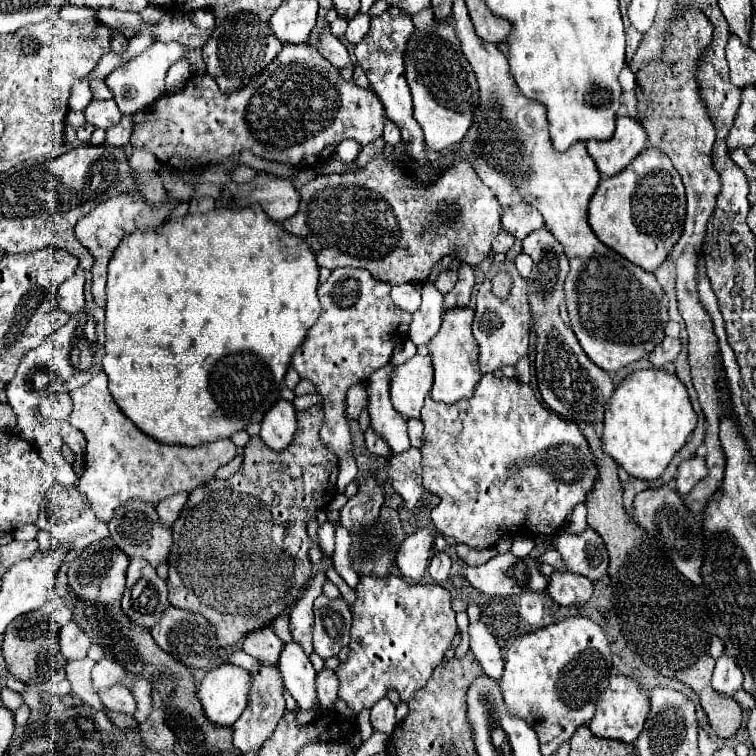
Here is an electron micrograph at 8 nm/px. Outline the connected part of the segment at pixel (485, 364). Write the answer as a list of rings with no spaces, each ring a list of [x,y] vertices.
[[[504,260],[500,264],[502,270],[512,272],[512,294],[508,300],[498,300],[490,292],[490,278],[494,276],[494,270],[486,276],[478,290],[478,306],[476,306],[476,318],[474,318],[474,338],[478,340],[480,346],[480,372],[494,372],[500,366],[506,364],[516,364],[518,358],[522,358],[528,352],[528,334],[530,334],[530,308],[528,308],[528,298],[526,298],[526,280],[516,272],[514,262]]]

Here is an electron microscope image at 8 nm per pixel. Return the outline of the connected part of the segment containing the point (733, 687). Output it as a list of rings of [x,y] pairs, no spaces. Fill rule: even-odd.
[[[722,654],[716,660],[716,668],[714,668],[714,676],[712,676],[712,688],[726,694],[726,696],[734,696],[734,692],[742,686],[742,670],[738,666],[738,662],[728,656]]]

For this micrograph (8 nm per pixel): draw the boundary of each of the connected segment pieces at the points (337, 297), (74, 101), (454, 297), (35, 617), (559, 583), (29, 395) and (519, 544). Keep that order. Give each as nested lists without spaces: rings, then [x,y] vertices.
[[[336,268],[318,288],[318,298],[322,314],[308,330],[302,346],[294,352],[292,366],[300,378],[316,386],[316,394],[322,398],[324,420],[320,440],[338,458],[338,492],[342,492],[358,472],[352,454],[350,420],[346,416],[346,392],[390,362],[396,344],[404,342],[408,336],[412,314],[390,300],[390,284],[372,278],[360,268]]]
[[[88,80],[76,82],[72,86],[72,94],[70,94],[70,110],[82,112],[90,100],[92,100],[92,94],[90,94],[90,88],[88,88]]]
[[[462,264],[458,270],[458,282],[454,286],[452,292],[448,292],[444,296],[444,308],[452,310],[452,308],[464,308],[470,302],[470,294],[474,288],[474,270],[468,264]]]
[[[40,610],[28,612],[12,620],[4,632],[4,642],[2,642],[4,660],[10,674],[24,684],[34,684],[34,682],[46,682],[52,674],[62,672],[66,666],[66,660],[58,648],[58,632],[60,632],[60,626],[54,620],[46,618]]]
[[[556,572],[548,580],[548,594],[562,606],[584,604],[592,598],[594,586],[588,578],[570,572]]]
[[[90,288],[86,290],[86,308],[82,308],[76,318],[70,318],[60,330],[48,336],[38,348],[30,350],[18,366],[16,376],[6,386],[8,404],[18,414],[18,434],[24,436],[34,446],[42,446],[46,442],[46,428],[34,420],[34,410],[40,410],[40,400],[52,392],[72,392],[84,386],[94,374],[102,370],[104,358],[104,308],[96,306],[90,296]]]
[[[516,536],[514,542],[512,542],[512,554],[516,558],[526,558],[530,556],[530,552],[534,550],[534,540],[530,536]]]

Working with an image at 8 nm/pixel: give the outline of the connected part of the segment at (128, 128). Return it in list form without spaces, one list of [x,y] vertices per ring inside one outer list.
[[[124,116],[120,120],[120,124],[116,124],[114,128],[106,130],[106,146],[126,146],[130,142],[130,134],[132,134],[132,118]]]

